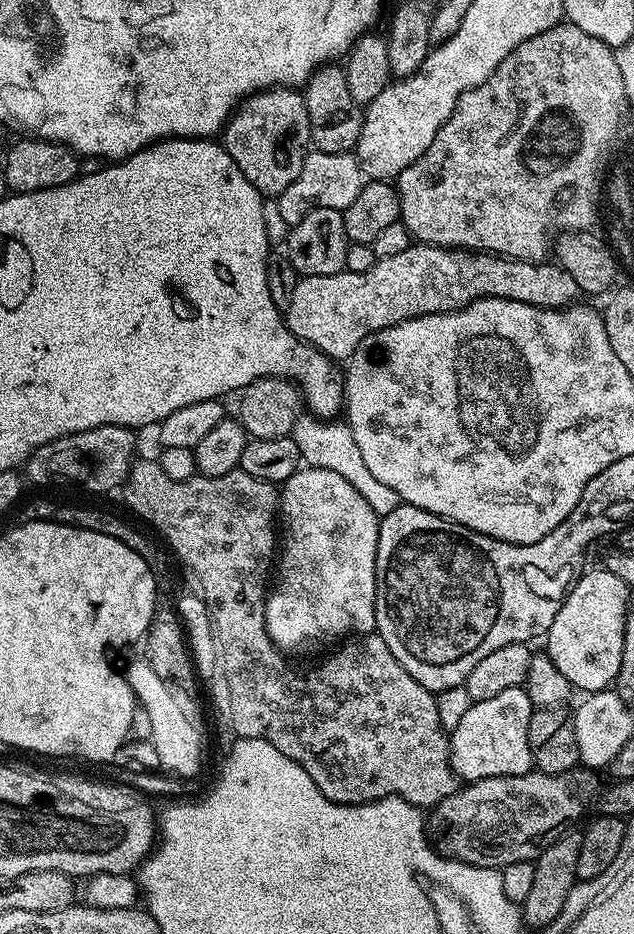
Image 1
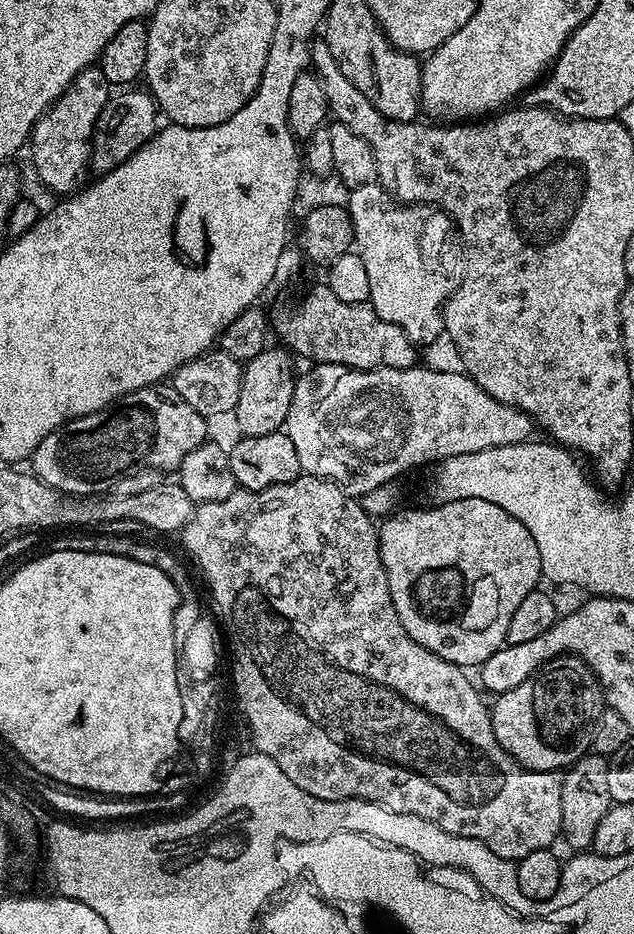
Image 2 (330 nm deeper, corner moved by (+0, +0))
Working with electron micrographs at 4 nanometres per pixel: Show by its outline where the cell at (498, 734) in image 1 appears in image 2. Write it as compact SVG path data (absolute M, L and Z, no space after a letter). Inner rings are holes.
M565 654L548 661L546 667L537 672L531 680L514 686L514 690L499 693L496 705L491 705L494 734L501 746L524 768L535 772L555 772L571 768L575 760L580 760L592 747L592 723L605 707L604 690L595 674L578 656Z

